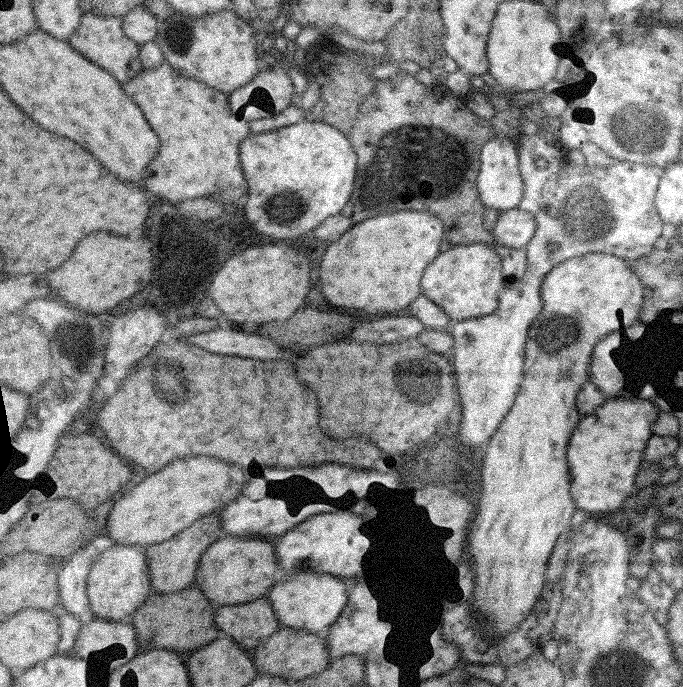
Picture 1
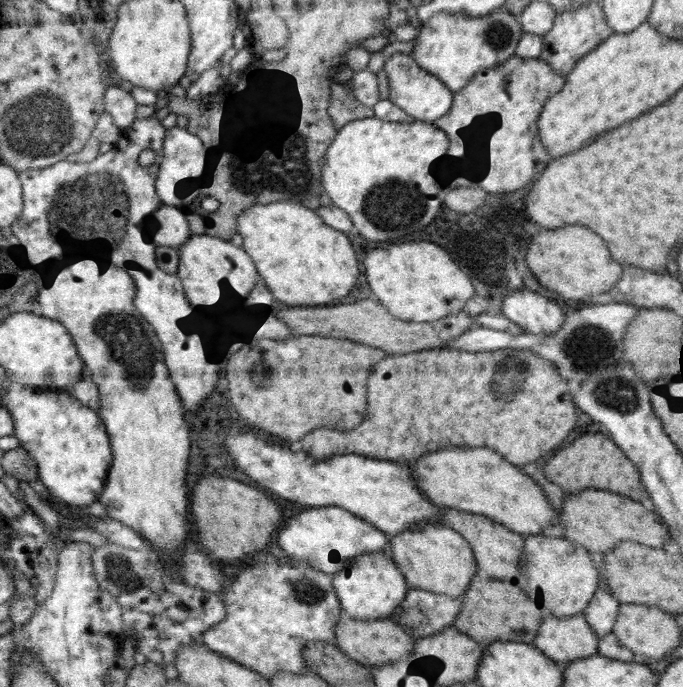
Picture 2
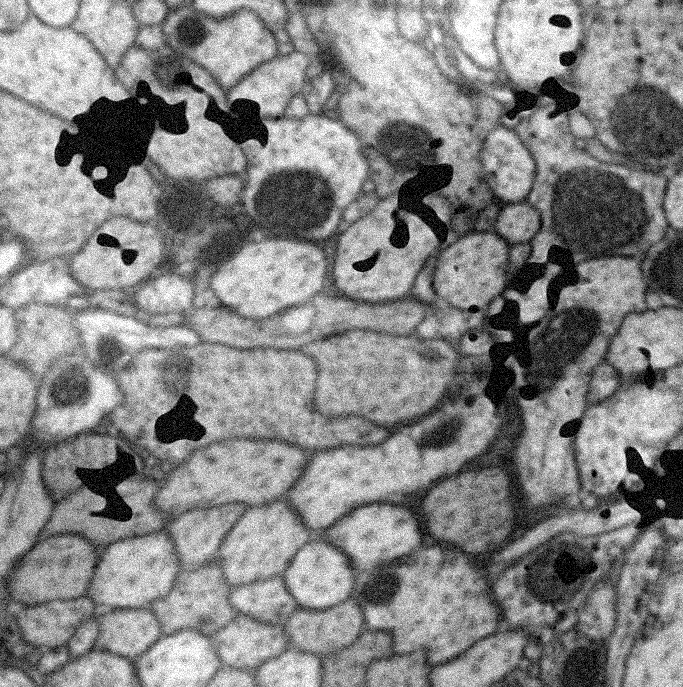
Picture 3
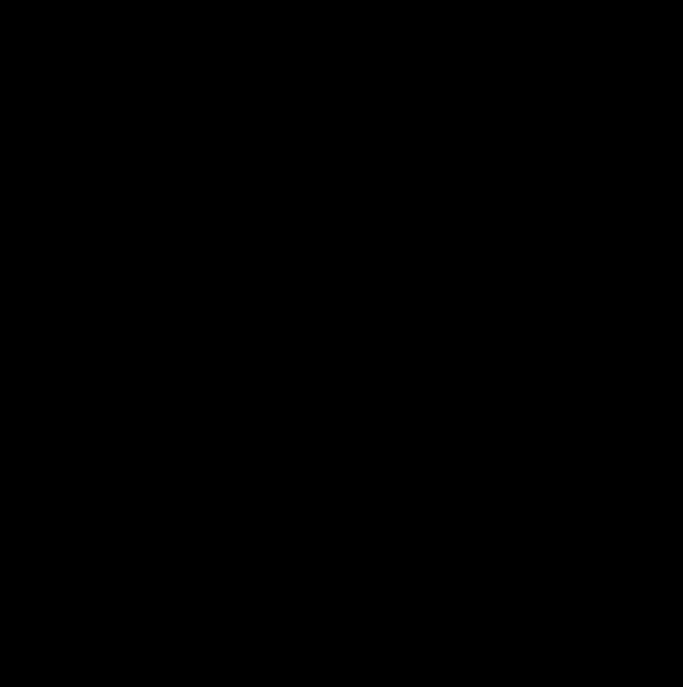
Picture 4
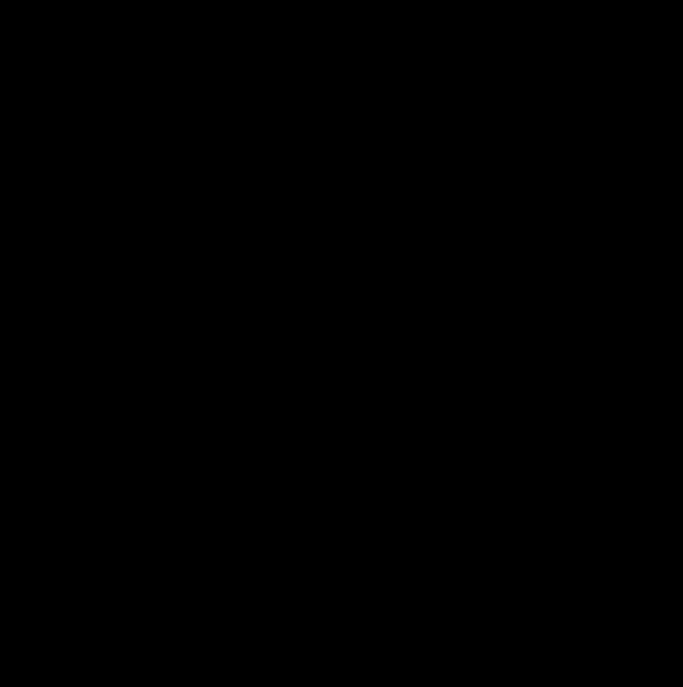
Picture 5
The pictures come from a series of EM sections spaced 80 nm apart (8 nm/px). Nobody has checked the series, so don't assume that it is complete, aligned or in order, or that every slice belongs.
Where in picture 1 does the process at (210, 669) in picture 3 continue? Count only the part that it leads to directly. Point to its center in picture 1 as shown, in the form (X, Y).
(154, 684)

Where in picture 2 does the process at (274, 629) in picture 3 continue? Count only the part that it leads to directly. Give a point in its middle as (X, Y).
(450, 657)

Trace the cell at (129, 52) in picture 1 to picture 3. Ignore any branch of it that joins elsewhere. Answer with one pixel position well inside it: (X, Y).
(109, 25)

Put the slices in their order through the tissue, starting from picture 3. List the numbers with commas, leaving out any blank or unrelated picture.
3, 2, 1

